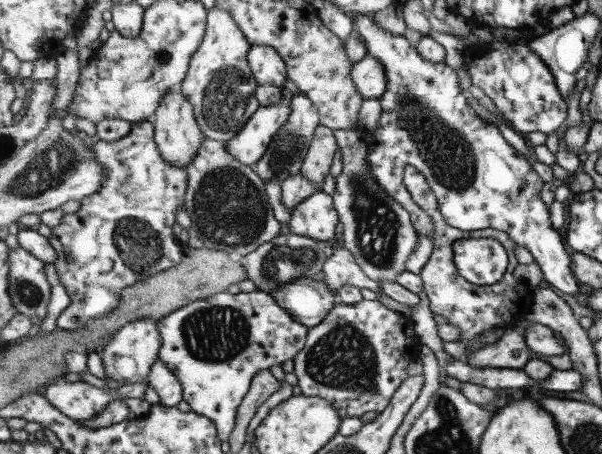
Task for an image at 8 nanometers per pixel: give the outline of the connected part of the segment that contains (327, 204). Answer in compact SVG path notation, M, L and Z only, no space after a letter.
M318 190L294 208L292 221L286 226L286 232L331 244L339 223L334 198L329 193Z

